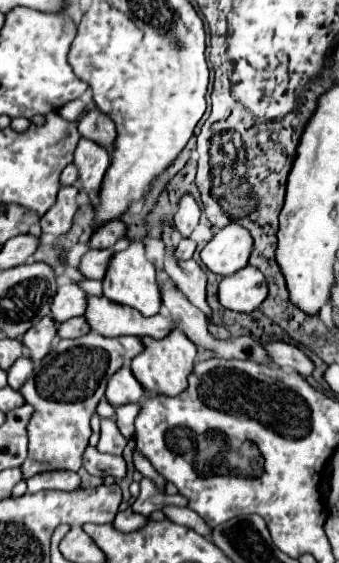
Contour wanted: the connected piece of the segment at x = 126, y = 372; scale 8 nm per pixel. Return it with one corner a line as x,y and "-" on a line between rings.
122,367
118,373
112,375
108,389
106,389
106,399
110,405
126,405
126,403
138,403
140,397
144,397
144,389
140,383
136,383
130,367

